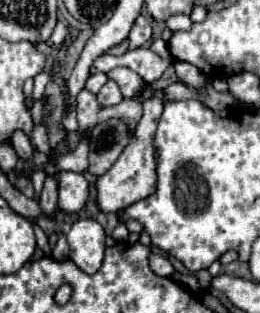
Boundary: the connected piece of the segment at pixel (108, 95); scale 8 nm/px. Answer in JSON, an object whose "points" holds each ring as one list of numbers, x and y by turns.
{"points":[[107,81,101,87,101,91,99,91,97,97,99,97,99,103,101,105,115,105,115,103,119,103,123,99,123,95,119,91,119,85,115,81]]}

